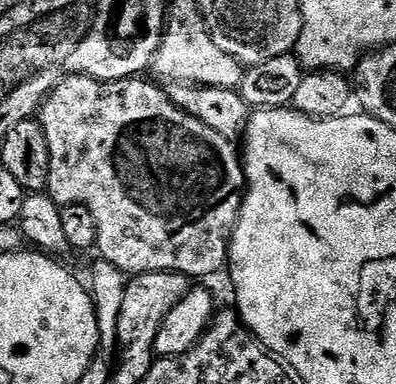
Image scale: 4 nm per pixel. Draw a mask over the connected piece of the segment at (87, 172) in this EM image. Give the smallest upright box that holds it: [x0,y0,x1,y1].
[40,75,246,281]

